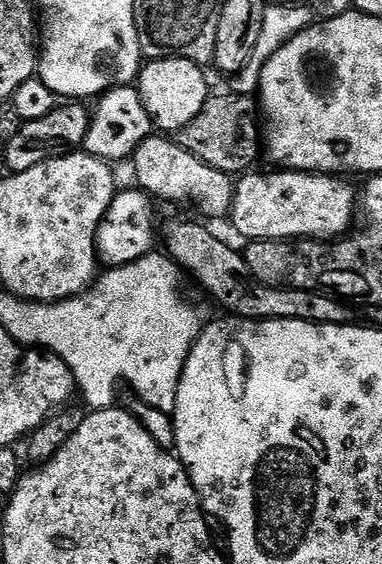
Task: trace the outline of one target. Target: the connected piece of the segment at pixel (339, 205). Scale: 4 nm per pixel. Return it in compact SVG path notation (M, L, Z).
M275 171L248 172L234 182L229 221L241 236L252 241L338 239L352 228L357 217L357 193L335 175Z

